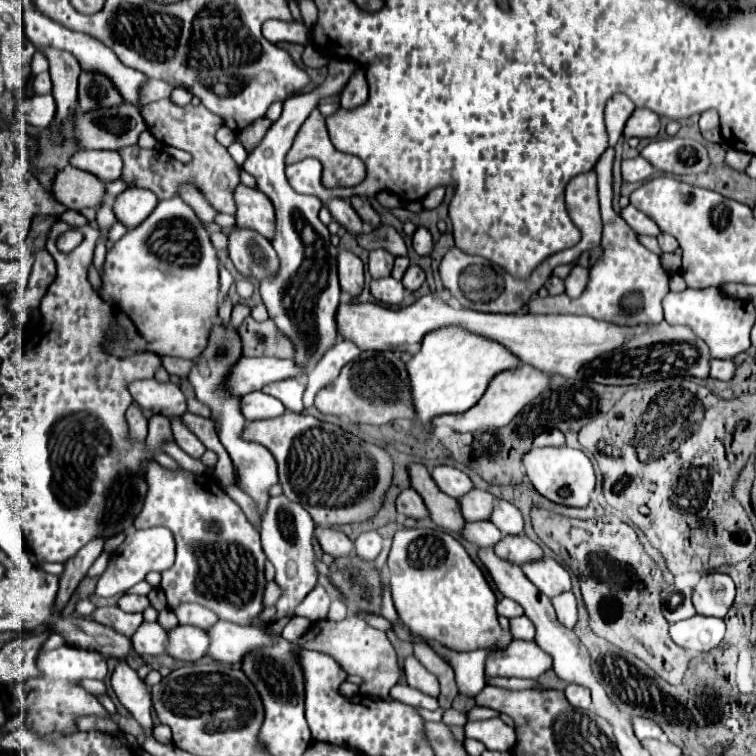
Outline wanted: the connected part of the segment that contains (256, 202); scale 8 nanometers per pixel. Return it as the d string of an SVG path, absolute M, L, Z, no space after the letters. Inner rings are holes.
M240 184L236 188L236 206L236 224L240 228L250 228L268 240L274 238L276 212L270 198L264 192Z

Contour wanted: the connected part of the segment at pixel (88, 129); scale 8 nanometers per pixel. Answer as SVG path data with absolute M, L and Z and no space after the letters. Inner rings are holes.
M124 102L122 106L116 108L102 108L102 110L92 110L86 114L76 116L76 134L80 140L80 146L84 148L94 148L94 150L120 150L126 146L134 146L138 142L138 136L146 130L146 124L142 124L140 108L130 106Z

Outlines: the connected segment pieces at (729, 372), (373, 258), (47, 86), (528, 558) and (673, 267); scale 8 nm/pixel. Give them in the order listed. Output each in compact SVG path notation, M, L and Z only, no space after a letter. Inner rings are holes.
M716 360L710 362L710 376L718 380L730 380L734 376L734 362L732 360Z
M384 248L370 250L370 258L368 258L368 270L370 270L372 278L390 276L392 264L394 264L394 256L392 256L392 254L388 254L388 250L384 250Z
M42 72L42 74L34 76L34 78L32 78L32 82L30 82L30 86L32 86L34 94L48 94L48 92L52 90L50 74L48 74L48 72Z
M504 536L496 546L496 556L502 558L502 560L508 560L512 564L526 564L526 562L534 562L534 560L540 560L544 556L542 548L532 542L530 538L526 536Z
M663 253L660 260L665 270L675 272L681 268L681 256L675 253Z

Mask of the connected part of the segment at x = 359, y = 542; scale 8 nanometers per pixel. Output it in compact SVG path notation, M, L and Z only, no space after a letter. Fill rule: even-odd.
M364 532L356 538L354 546L356 546L358 558L362 558L366 562L374 562L382 550L382 538L378 532Z

